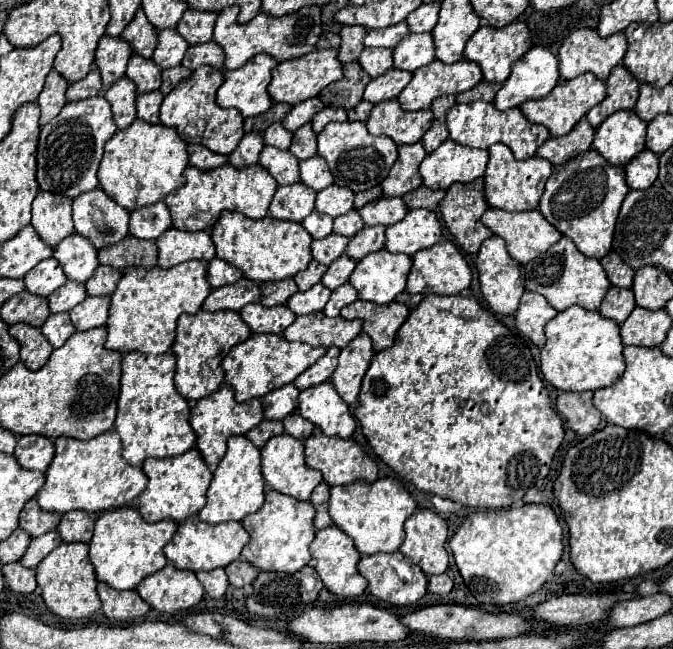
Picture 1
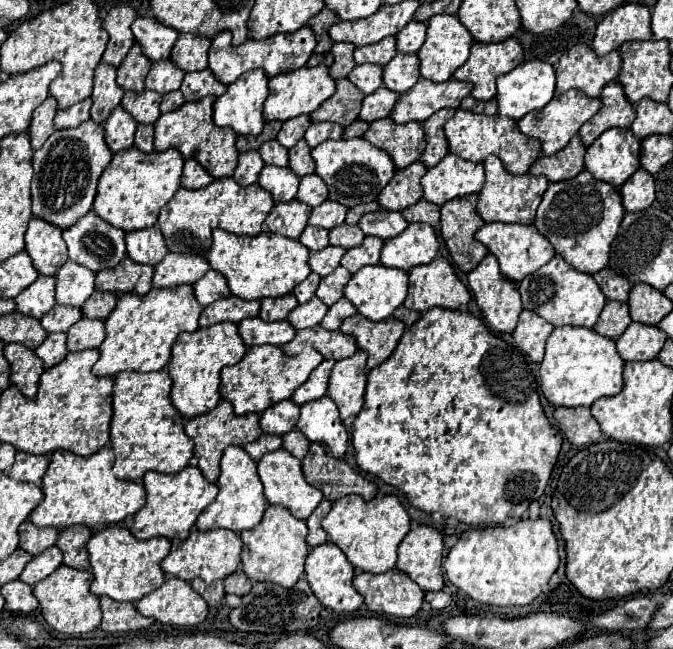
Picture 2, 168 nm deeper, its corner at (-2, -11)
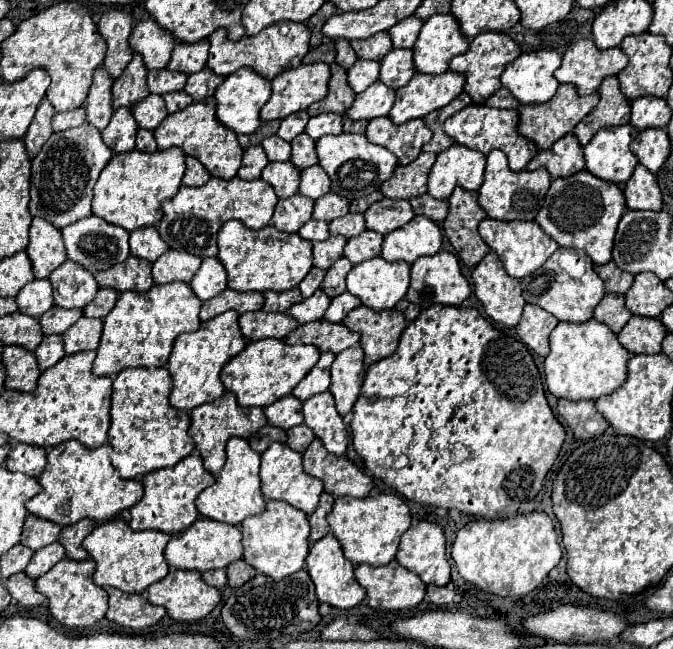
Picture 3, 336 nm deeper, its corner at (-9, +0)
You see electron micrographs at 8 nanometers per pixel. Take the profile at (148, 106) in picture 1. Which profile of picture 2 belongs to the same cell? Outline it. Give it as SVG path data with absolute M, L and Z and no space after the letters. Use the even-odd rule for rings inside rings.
M143 123L137 125L137 133L135 133L135 147L139 147L145 153L153 151L153 127L145 127Z

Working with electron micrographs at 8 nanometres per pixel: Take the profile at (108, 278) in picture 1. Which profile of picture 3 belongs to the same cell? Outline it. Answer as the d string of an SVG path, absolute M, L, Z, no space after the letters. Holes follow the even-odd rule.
M100 288L96 298L84 308L84 316L88 318L104 318L116 304L118 300L118 292L114 292L112 288Z

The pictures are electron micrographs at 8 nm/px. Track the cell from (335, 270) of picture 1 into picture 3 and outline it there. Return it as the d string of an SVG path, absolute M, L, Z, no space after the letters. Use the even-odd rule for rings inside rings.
M338 258L328 270L326 276L322 280L322 292L328 294L330 298L340 296L346 290L346 274L352 270L352 262L348 262L346 258Z

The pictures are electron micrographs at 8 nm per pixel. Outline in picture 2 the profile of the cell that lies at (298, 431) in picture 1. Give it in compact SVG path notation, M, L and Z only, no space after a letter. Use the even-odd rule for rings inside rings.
M289 431L285 437L283 437L283 449L287 449L291 455L295 455L297 459L303 459L307 453L309 453L309 445L311 441L299 431Z

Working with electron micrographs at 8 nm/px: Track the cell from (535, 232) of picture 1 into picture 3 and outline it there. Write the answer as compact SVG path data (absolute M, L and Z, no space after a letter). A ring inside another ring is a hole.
M484 218L478 226L478 234L482 236L482 240L490 246L490 250L494 250L498 254L498 258L504 264L504 270L512 276L512 278L524 278L528 274L532 274L534 270L538 270L558 248L558 244L536 224L536 222L500 222L500 220L492 220L492 218Z

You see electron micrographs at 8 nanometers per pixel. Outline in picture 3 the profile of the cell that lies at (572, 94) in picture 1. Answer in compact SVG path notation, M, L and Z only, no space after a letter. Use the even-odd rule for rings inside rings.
M560 84L556 94L552 96L552 100L544 102L544 104L524 104L518 108L518 114L520 114L518 132L524 138L530 138L540 150L548 150L558 138L570 134L574 130L574 126L594 110L598 100L600 100L598 94L578 96L578 92L572 84Z

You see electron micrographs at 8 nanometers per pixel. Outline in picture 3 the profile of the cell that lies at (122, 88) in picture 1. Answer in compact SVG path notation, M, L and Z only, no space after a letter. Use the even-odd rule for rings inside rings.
M118 108L110 124L102 130L102 140L114 154L124 154L134 150L136 132L138 132L138 126L134 122L132 112L128 108Z

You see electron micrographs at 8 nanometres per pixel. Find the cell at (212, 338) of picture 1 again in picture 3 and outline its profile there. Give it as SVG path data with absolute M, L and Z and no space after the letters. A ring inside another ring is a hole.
M228 310L208 322L202 322L202 326L196 332L180 334L174 342L174 348L168 360L168 372L172 376L170 404L176 410L188 412L204 402L212 402L218 396L222 396L224 386L220 380L220 370L228 360L240 354L244 346L246 346L246 340L238 328L238 314L234 310Z

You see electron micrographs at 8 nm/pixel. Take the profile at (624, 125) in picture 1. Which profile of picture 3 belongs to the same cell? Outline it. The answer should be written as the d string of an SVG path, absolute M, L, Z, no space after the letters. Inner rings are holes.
M630 124L600 130L586 146L586 170L602 180L622 184L628 182L634 168L636 156L630 150L630 142L636 138L638 130Z

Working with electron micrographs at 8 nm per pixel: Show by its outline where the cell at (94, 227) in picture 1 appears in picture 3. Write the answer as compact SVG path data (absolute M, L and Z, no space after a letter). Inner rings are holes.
M88 216L84 220L78 220L76 224L70 224L68 228L62 228L62 238L64 238L68 260L88 268L88 272L92 274L100 270L108 270L114 264L120 264L130 256L128 232L124 228L118 228L114 224L100 220L98 216Z

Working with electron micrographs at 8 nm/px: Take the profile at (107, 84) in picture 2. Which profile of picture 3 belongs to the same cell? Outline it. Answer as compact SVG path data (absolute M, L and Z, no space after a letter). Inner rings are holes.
M96 68L94 82L90 86L88 98L86 98L86 122L94 128L102 130L110 122L114 108L112 108L112 78L106 72L106 68Z

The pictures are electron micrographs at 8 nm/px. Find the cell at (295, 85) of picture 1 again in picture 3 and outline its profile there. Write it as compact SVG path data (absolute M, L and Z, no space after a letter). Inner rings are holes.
M324 62L300 64L278 74L272 80L272 96L260 110L260 120L284 120L286 116L306 110L326 96L330 70Z

